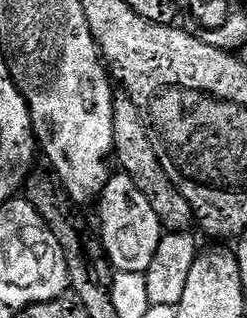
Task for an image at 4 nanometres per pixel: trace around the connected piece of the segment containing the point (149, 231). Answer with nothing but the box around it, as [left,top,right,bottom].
[97,173,165,273]

